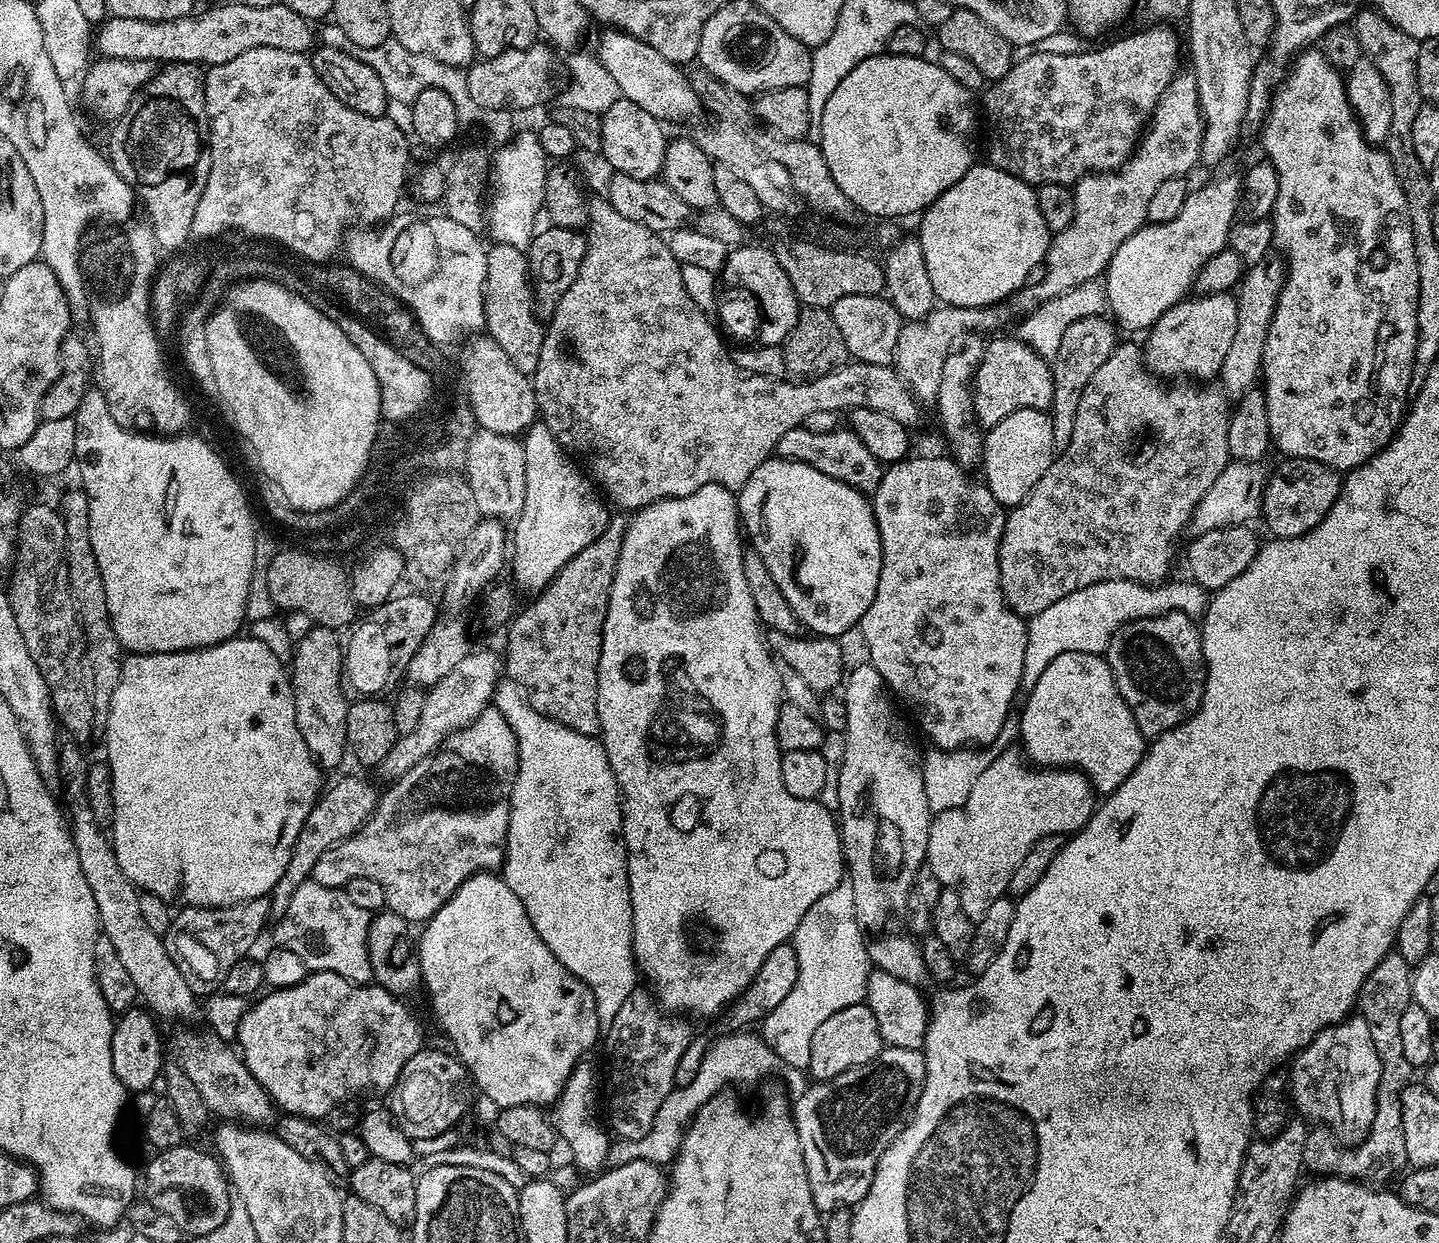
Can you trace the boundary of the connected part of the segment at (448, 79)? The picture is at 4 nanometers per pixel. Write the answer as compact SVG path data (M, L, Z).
M391 38L381 46L361 49L358 55L360 60L370 65L374 72L378 74L389 99L395 103L396 101L402 102L406 106L415 101L422 90L441 88L450 94L451 100L455 104L457 121L461 125L472 124L484 114L483 109L469 94L465 75L459 69L450 67L443 60L437 59L436 56L406 50L401 43Z

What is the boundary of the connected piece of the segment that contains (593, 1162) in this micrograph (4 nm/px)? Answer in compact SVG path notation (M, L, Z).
M581 1062L577 1064L576 1069L572 1071L570 1078L559 1099L556 1100L554 1105L554 1111L556 1111L556 1116L554 1112L554 1123L556 1125L556 1130L561 1141L568 1140L568 1148L572 1151L571 1159L574 1161L576 1167L581 1173L584 1174L596 1174L605 1167L606 1154L609 1148L610 1136L606 1131L604 1133L604 1128L600 1125L600 1112L596 1109L596 1103L601 1103L602 1092L600 1096L599 1088L602 1088L602 1080L596 1077L596 1068L589 1062Z

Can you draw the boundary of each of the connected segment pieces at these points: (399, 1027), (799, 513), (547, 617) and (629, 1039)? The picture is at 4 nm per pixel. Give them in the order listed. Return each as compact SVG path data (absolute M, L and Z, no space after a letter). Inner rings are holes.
M312 972L305 980L298 982L296 986L265 991L256 1002L257 1004L252 1004L244 1013L244 1016L241 1017L240 1023L236 1027L234 1040L238 1045L238 1051L245 1066L250 1070L250 1074L254 1074L254 1078L268 1091L269 1096L272 1097L273 1104L284 1114L307 1116L309 1118L324 1118L320 1116L334 1111L336 1104L342 1103L347 1096L360 1096L363 1092L391 1093L398 1082L398 1074L402 1074L402 1066L406 1066L409 1058L420 1051L422 1045L425 1043L424 1036L420 1033L420 1024L416 1021L415 1014L404 1005L407 1003L403 999L392 996L385 988L381 988L375 982L351 984L346 978L342 978L338 974Z
M770 458L766 462L762 462L762 466L758 466L758 470L754 470L754 474L750 474L750 478L744 483L743 488L739 489L738 507L742 528L751 547L756 548L758 554L761 555L762 562L766 562L770 578L774 578L778 584L778 590L782 590L786 602L790 602L790 610L794 610L801 625L809 633L820 638L840 638L843 632L848 632L851 628L853 631L866 614L866 610L870 610L870 602L874 602L874 594L878 590L878 574L882 574L882 542L874 518L871 499L857 488L851 488L846 482L838 482L838 478L830 478L830 474L822 474L822 470L814 470L814 466L806 466L802 462L793 460Z
M613 515L608 521L606 530L602 530L602 534L598 534L598 538L594 538L594 542L590 542L590 546L586 546L586 550L578 550L578 554L574 554L574 558L570 558L570 562L566 562L566 566L562 566L560 573L544 587L544 591L533 599L536 601L533 604L526 605L521 612L519 609L507 625L507 628L509 627L508 645L505 646L504 652L502 651L502 664L506 669L507 679L513 680L520 687L521 692L524 693L525 700L534 710L538 710L538 714L542 714L570 730L578 730L578 734L586 734L587 736L599 737L600 734L600 719L598 718L598 666L600 665L600 651L602 650L602 634L604 633L604 623L606 622L606 610L610 602L614 570L618 566L618 558L622 554L622 542L627 529L628 520L625 517Z
M637 990L622 1007L618 1014L614 1014L614 1022L606 1026L602 1036L602 1048L604 1044L604 1056L608 1059L608 1080L606 1076L606 1088L612 1093L607 1093L606 1104L612 1107L612 1128L619 1139L640 1139L649 1133L654 1123L654 1116L658 1108L665 1101L666 1096L676 1087L676 1071L682 1054L686 1054L688 1044L694 1039L694 1032L684 1018L677 1018L672 1014L665 1014L660 1005L656 1003L651 991Z

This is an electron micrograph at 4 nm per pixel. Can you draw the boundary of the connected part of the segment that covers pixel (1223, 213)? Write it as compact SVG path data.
M1224 172L1221 176L1214 177L1212 184L1206 185L1205 188L1193 187L1189 191L1186 206L1182 206L1182 214L1178 214L1178 218L1170 218L1170 222L1161 224L1145 223L1144 227L1130 234L1130 238L1126 238L1122 246L1118 246L1114 258L1110 258L1108 263L1108 271L1102 277L1102 287L1107 311L1113 312L1111 315L1123 331L1124 328L1128 332L1151 328L1154 321L1162 318L1166 310L1170 310L1170 306L1189 295L1190 289L1196 283L1196 275L1206 266L1206 262L1210 262L1214 254L1228 247L1228 235L1237 219L1239 189L1240 176L1237 173Z

